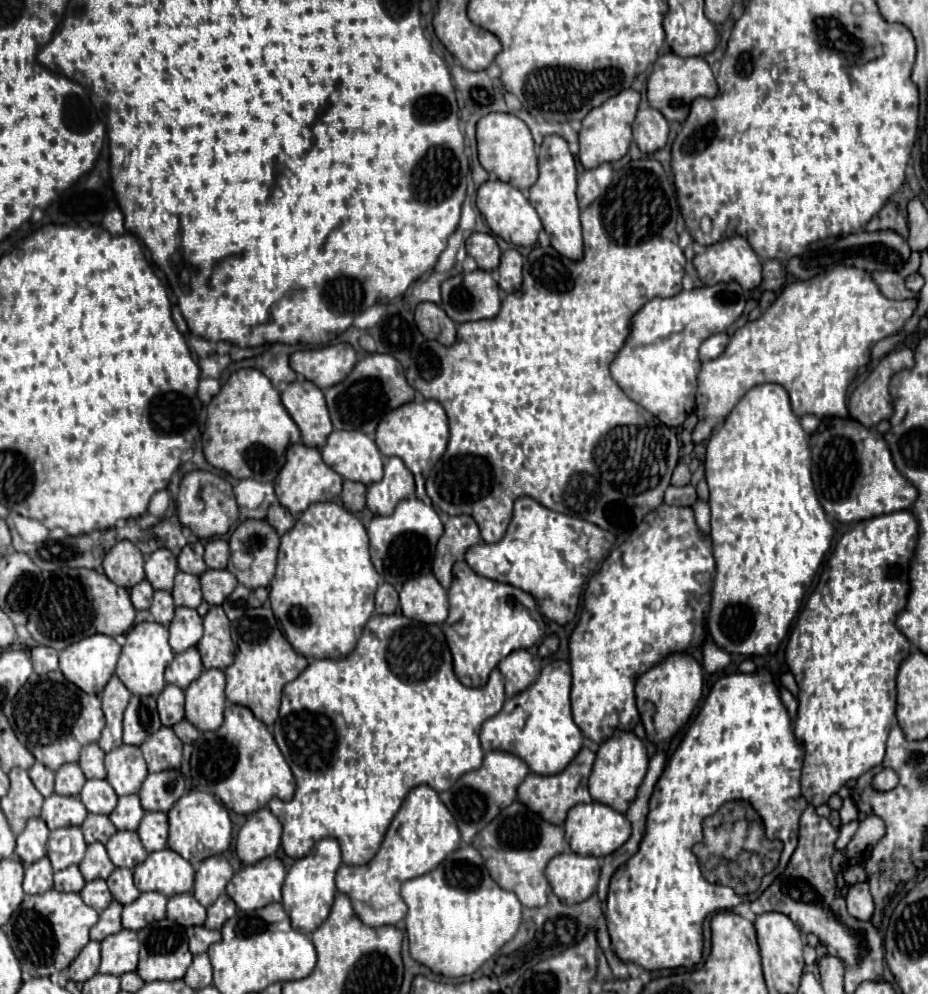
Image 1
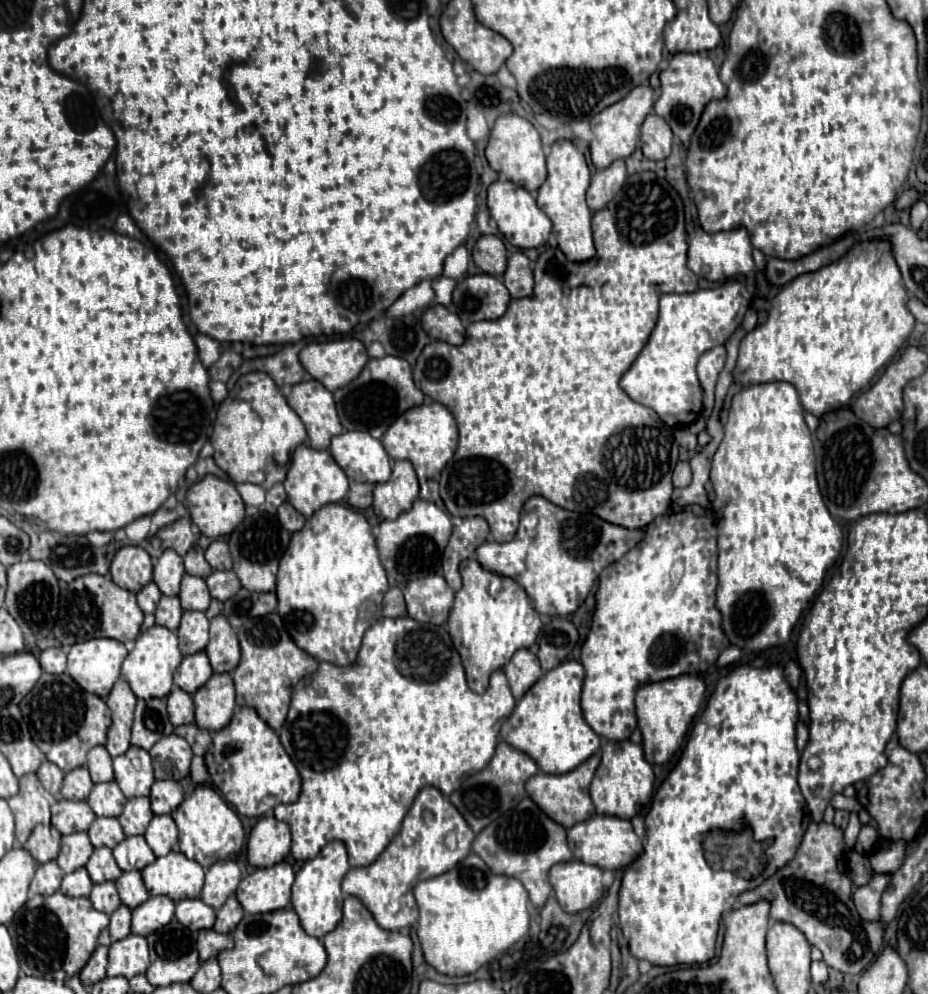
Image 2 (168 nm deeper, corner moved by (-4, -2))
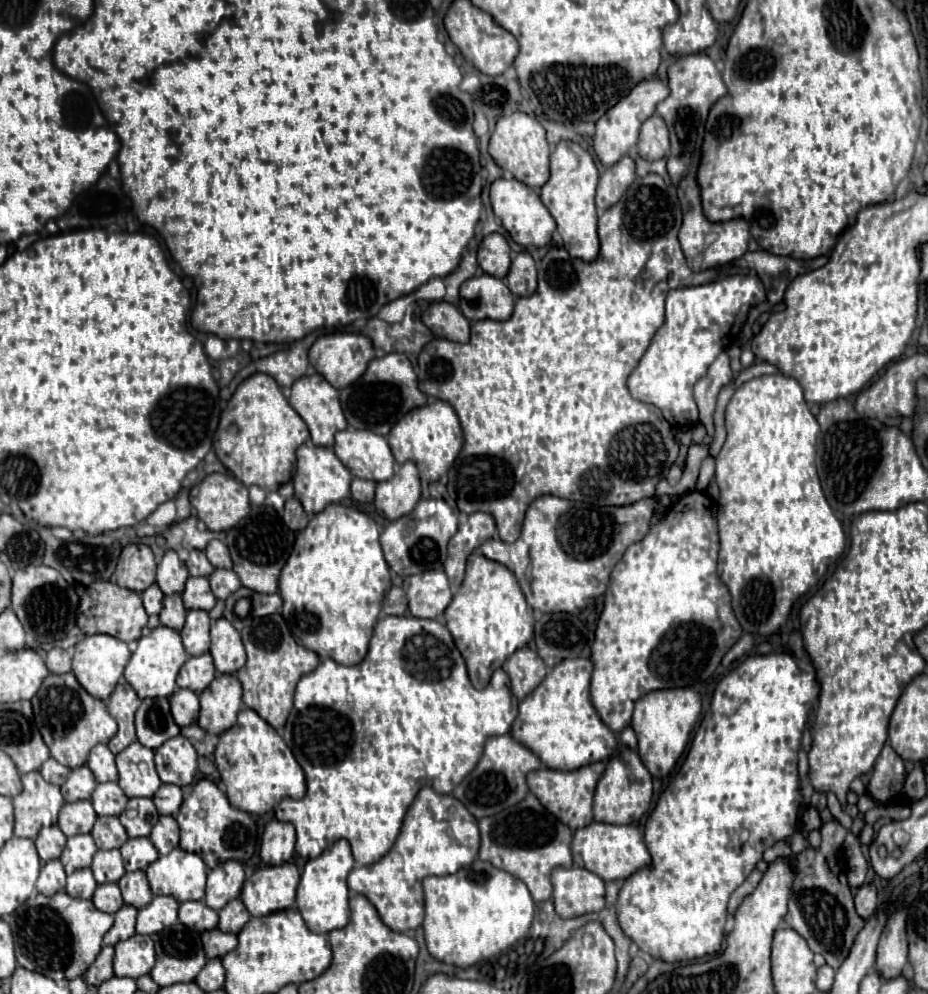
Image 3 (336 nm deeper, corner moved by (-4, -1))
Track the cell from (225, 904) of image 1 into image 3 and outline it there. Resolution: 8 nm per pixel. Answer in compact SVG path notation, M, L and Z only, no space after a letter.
M232 899L224 909L218 911L218 915L220 915L218 929L224 933L238 933L250 919L250 913L240 899Z

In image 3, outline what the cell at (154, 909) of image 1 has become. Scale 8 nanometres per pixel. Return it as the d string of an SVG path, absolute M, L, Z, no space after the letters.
M154 897L146 907L138 909L136 933L154 935L170 927L178 919L178 901L174 897Z

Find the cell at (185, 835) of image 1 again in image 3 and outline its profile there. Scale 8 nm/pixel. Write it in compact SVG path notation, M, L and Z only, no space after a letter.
M202 779L192 787L190 797L182 803L176 815L176 821L180 825L180 847L184 851L200 855L208 869L230 859L244 861L252 857L256 849L258 831L254 819L248 813L232 807L220 787L208 779Z

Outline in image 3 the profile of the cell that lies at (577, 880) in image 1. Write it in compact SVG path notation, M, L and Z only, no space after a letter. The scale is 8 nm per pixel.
M556 867L552 871L552 885L556 913L564 919L604 907L604 881L584 867Z

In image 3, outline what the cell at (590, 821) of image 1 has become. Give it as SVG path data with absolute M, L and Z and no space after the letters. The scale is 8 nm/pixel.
M590 823L588 827L576 829L572 839L572 857L578 867L584 867L604 881L626 879L634 871L650 863L650 853L644 845L643 836L635 824L610 825L610 823Z

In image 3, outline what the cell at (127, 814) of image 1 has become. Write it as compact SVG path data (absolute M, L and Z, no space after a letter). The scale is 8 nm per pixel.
M136 797L128 801L128 807L120 813L120 821L130 837L150 835L150 829L158 821L158 811L148 797Z

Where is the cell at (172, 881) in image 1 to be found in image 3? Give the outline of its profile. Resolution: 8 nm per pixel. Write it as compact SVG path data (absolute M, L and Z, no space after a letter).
M174 849L150 863L146 877L154 895L170 895L178 903L204 897L206 865L196 853Z

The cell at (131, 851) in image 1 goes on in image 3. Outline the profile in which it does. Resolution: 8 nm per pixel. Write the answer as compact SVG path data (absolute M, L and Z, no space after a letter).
M140 837L140 839L128 839L122 847L122 861L126 865L126 871L138 871L138 869L146 869L152 861L158 859L158 851L154 849L154 845L150 843L148 837Z

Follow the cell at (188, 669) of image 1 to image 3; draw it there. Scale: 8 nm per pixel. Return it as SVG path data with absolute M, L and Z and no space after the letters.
M202 653L198 657L190 657L182 665L176 683L194 693L202 693L208 687L208 683L212 683L212 679L214 679L212 657L210 657L210 653Z

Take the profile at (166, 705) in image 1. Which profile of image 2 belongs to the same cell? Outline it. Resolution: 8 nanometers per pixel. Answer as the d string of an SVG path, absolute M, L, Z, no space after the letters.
M174 688L168 696L168 716L174 726L180 724L194 724L194 702L192 694L184 692L182 688Z

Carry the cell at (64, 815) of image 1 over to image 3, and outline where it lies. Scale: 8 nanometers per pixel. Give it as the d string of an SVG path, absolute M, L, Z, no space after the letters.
M76 801L66 803L58 815L58 827L64 831L66 837L78 833L90 833L96 821L96 811L90 801Z

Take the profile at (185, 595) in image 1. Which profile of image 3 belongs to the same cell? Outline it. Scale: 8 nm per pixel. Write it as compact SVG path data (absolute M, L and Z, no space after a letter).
M190 577L186 581L186 589L182 593L184 599L184 607L190 609L204 609L210 611L216 603L216 597L210 591L210 583L208 577Z

